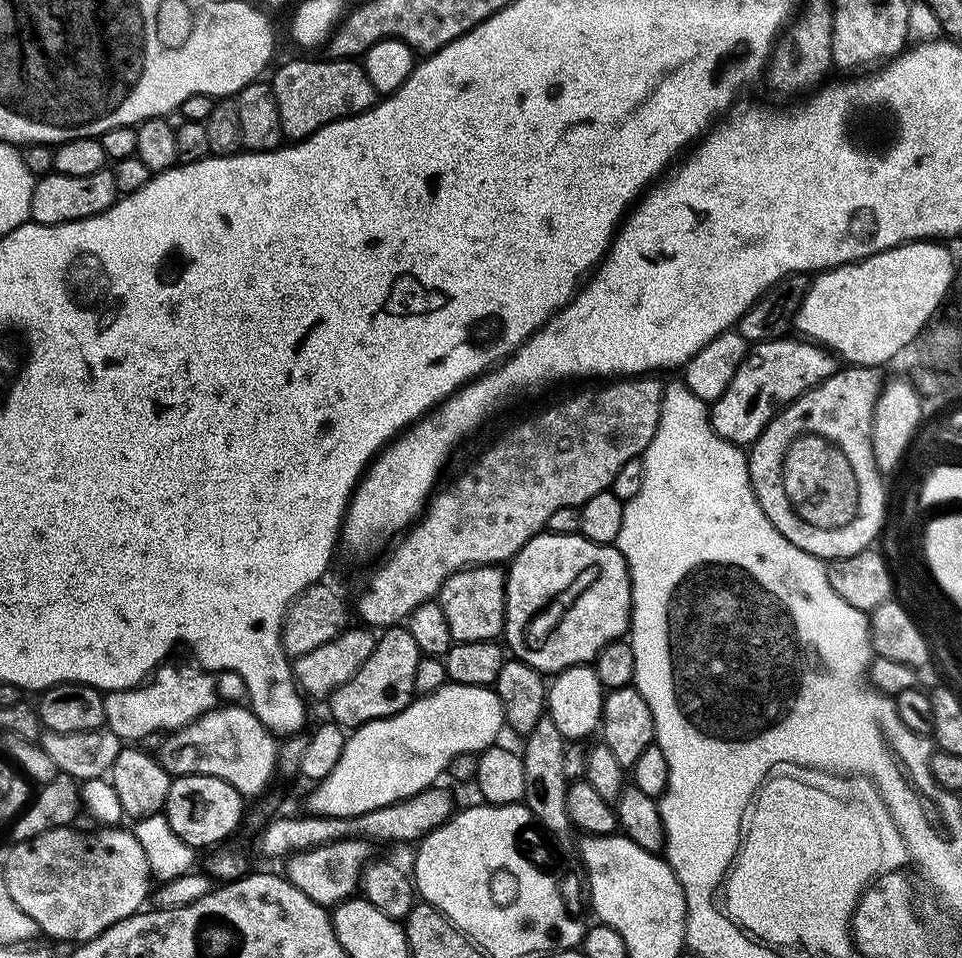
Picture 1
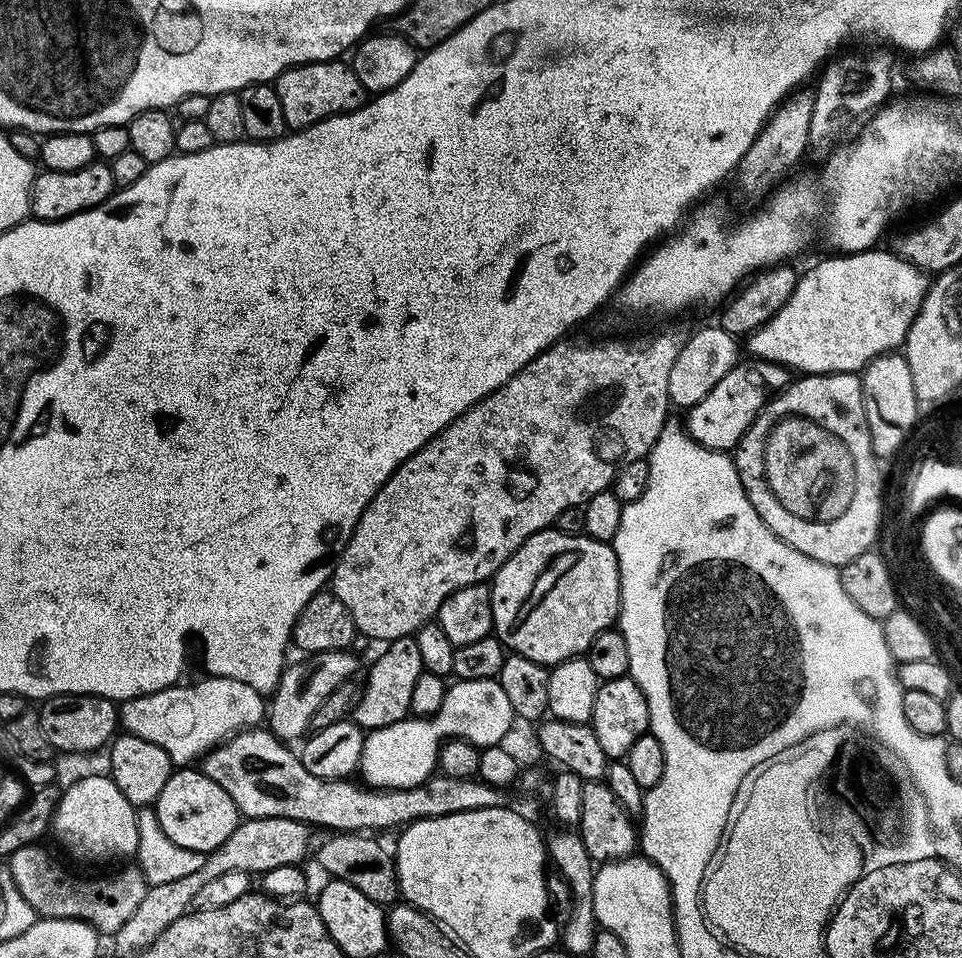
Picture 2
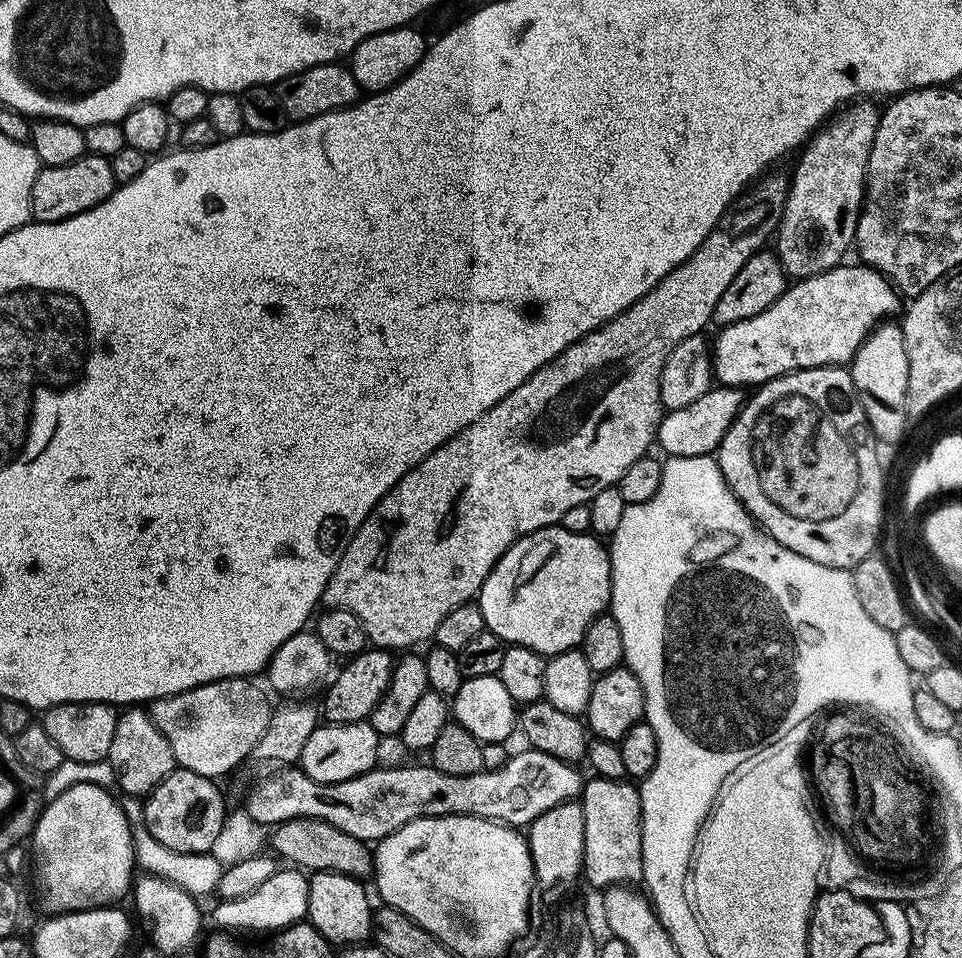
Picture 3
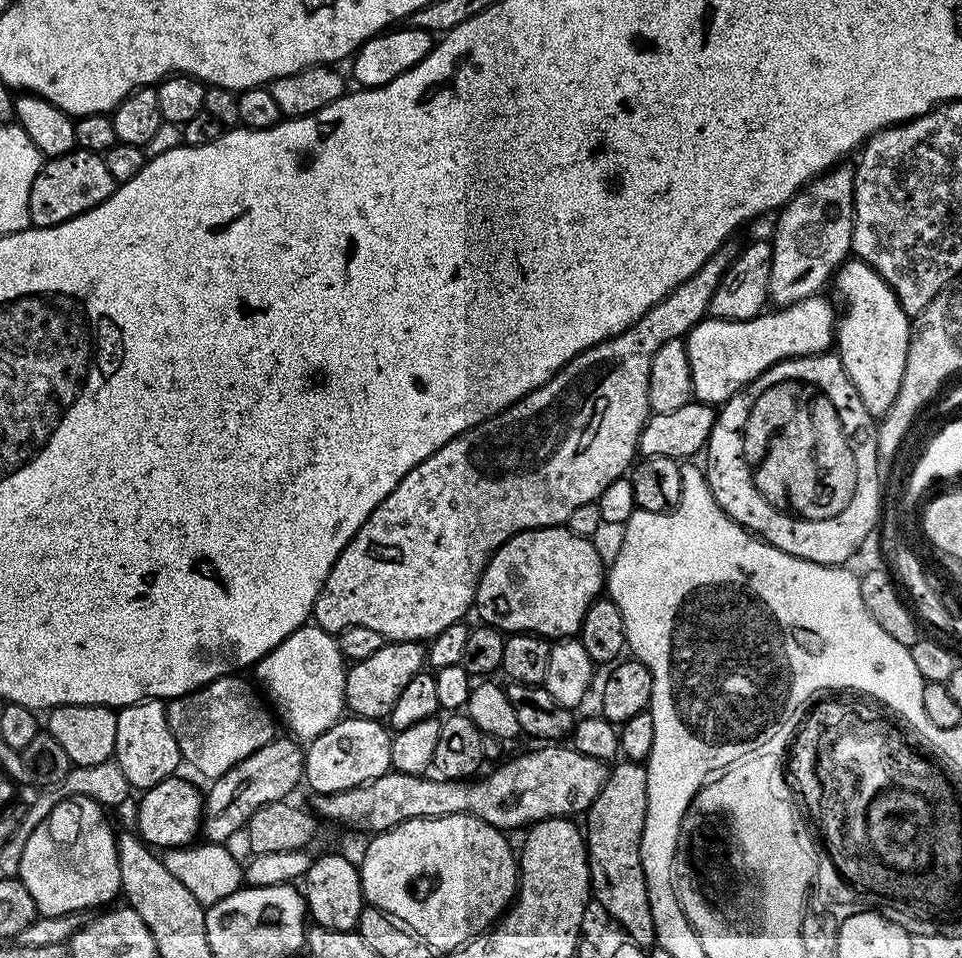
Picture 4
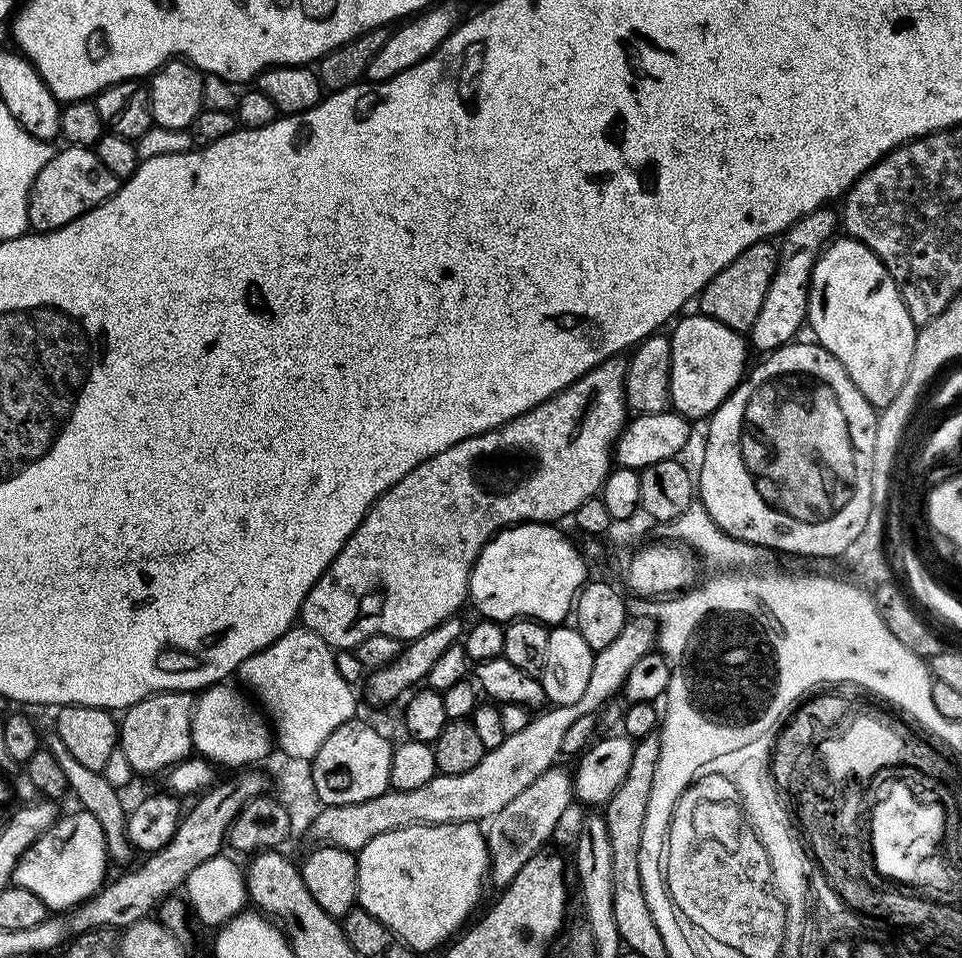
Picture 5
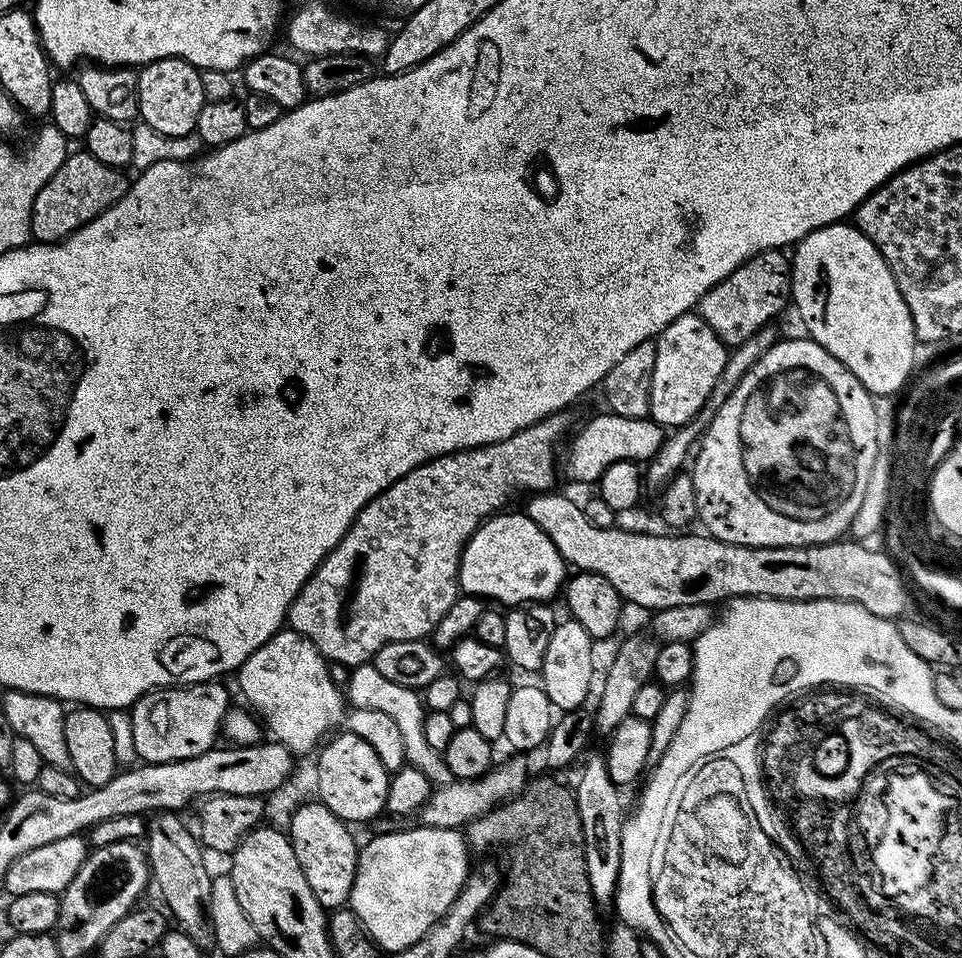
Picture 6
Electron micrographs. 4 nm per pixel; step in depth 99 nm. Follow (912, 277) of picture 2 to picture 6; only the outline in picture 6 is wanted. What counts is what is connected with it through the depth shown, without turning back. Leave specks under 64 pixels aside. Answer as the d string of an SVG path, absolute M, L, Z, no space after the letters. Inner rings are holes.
M698 314L679 316L674 322L666 326L660 335L655 337L656 353L654 354L654 382L650 382L650 410L648 416L655 420L665 430L675 430L691 422L702 409L703 403L714 390L714 382L718 382L718 374L728 361L729 349L720 341L718 334L702 322Z

